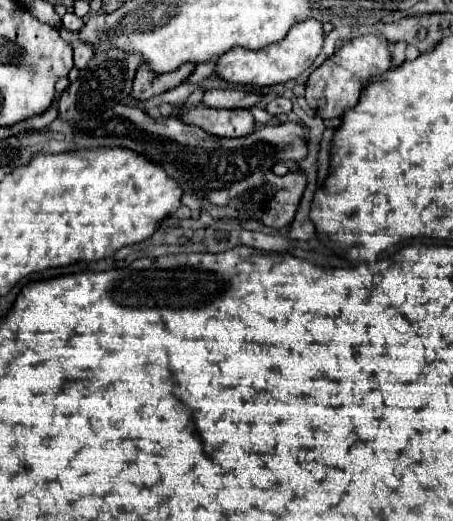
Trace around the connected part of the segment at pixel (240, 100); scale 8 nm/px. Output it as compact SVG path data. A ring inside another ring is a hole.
M239 88L225 90L207 90L201 104L205 108L251 108L259 102L259 96L253 92L245 92Z

